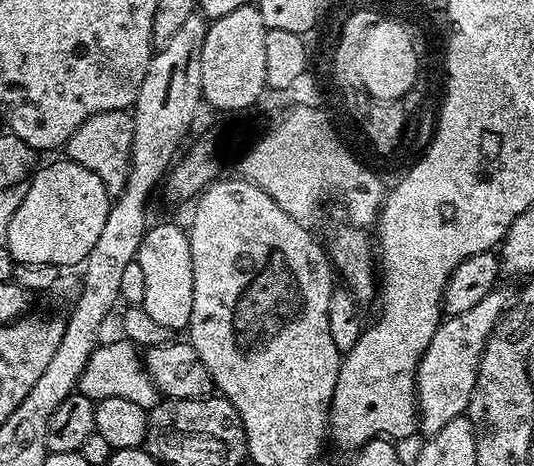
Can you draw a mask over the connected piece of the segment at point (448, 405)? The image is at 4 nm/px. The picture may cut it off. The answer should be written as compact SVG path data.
M502 289L491 291L473 309L469 309L460 315L452 315L444 318L439 324L437 333L433 333L433 341L429 341L429 349L419 362L419 368L415 374L415 401L417 404L417 427L420 432L424 431L424 436L430 437L441 433L449 421L457 417L466 415L467 406L473 397L473 385L477 385L477 369L481 361L483 346L487 343L488 337L493 333L493 329L499 324L500 318L509 306L509 295Z

